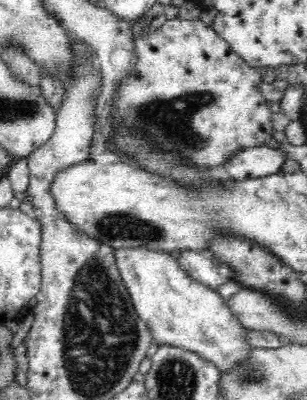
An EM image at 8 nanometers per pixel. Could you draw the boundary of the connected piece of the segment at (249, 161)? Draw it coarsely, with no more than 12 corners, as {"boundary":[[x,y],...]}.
{"boundary":[[275,144],[242,149],[224,168],[235,180],[281,173]]}

